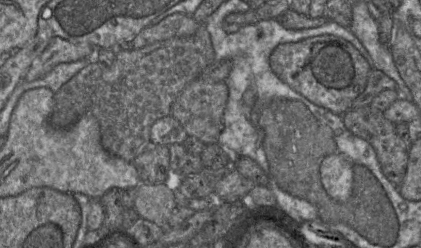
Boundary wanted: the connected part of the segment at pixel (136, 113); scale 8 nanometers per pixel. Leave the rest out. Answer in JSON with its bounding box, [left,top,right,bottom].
[49,23,215,162]

